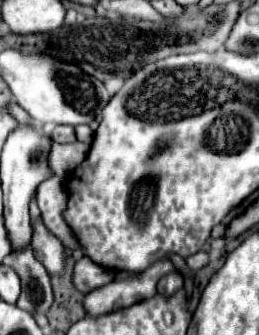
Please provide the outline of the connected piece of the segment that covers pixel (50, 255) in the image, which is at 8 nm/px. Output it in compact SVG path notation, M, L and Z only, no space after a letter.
M34 220L32 222L32 248L34 248L34 256L38 260L42 260L44 268L48 270L50 276L62 274L64 270L64 246L58 238L52 236L52 232L42 224L42 220Z

